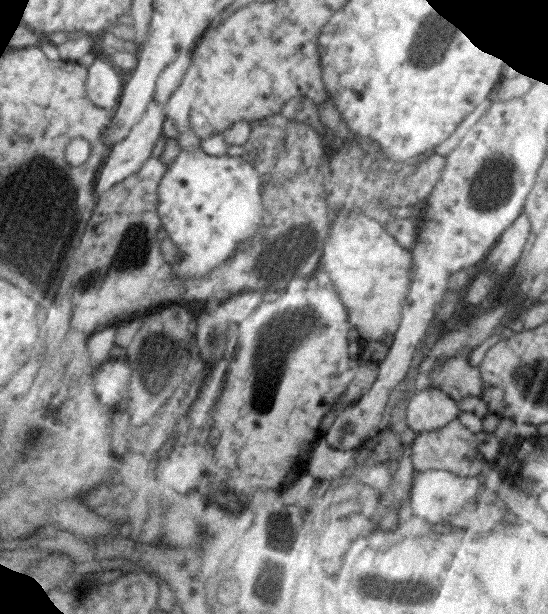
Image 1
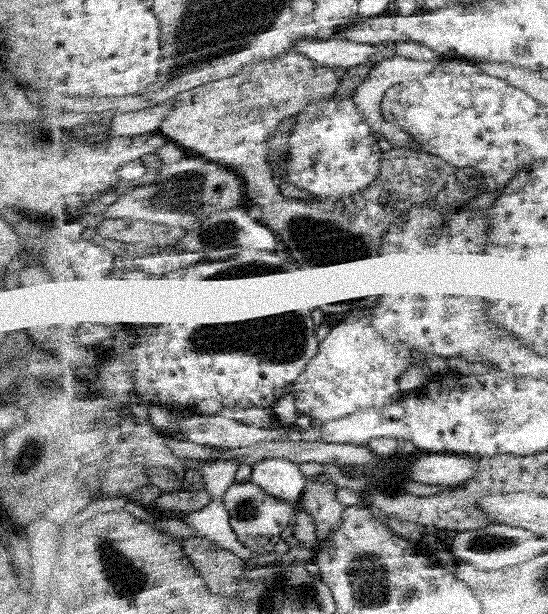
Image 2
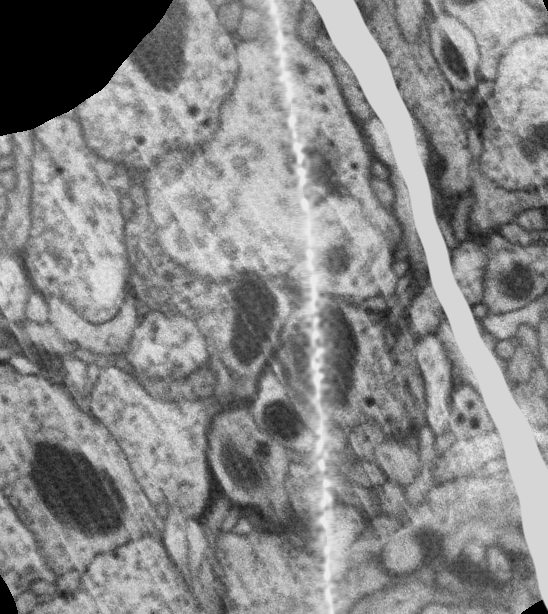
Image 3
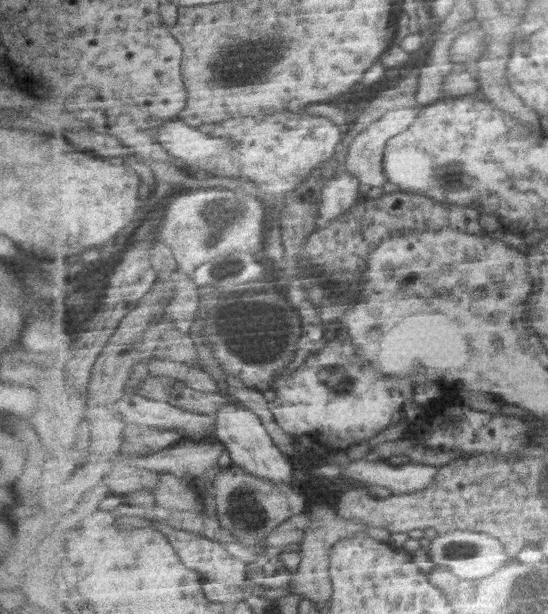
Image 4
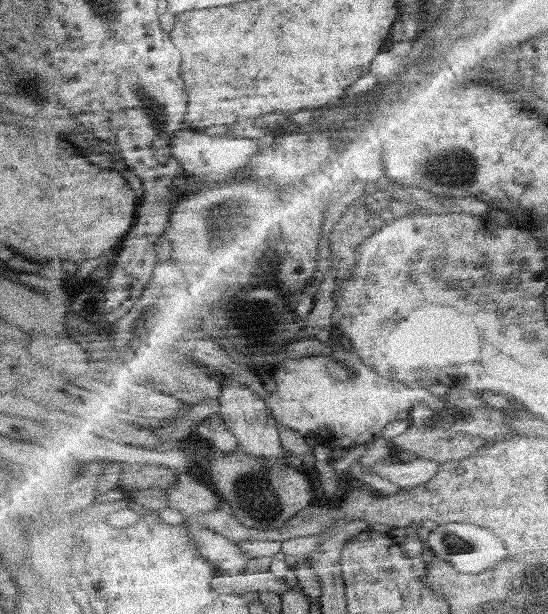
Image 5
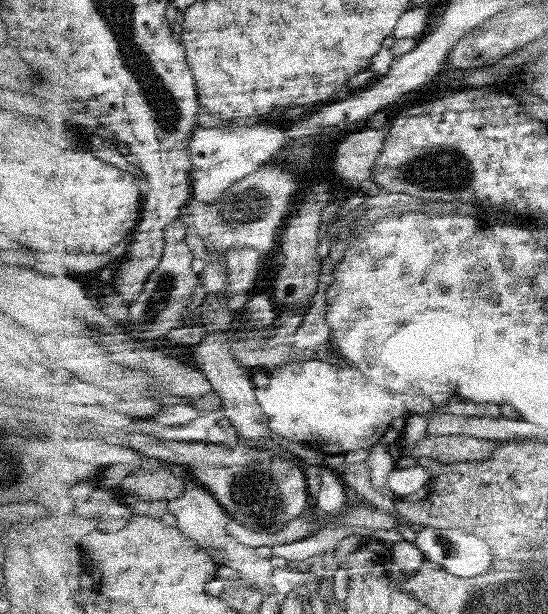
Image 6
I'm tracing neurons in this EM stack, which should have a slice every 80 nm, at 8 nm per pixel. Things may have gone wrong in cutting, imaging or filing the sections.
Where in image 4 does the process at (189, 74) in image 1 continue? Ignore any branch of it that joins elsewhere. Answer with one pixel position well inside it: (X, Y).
(366, 158)

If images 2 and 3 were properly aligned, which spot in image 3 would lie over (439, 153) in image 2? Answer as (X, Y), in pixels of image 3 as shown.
(124, 250)

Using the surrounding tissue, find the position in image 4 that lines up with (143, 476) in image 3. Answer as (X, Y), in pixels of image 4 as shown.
(228, 127)

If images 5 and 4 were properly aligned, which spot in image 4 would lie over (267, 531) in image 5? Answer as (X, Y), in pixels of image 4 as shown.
(262, 536)

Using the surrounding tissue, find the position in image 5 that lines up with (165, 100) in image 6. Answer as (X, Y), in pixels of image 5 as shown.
(160, 105)

